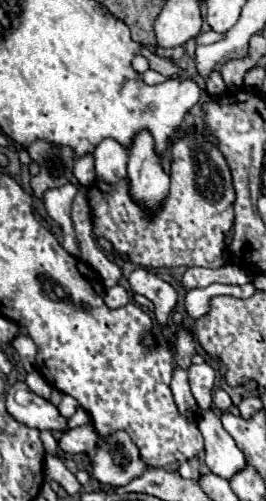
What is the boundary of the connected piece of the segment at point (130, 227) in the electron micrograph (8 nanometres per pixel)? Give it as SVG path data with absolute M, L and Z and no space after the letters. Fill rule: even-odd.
M190 130L186 138L180 138L172 144L172 172L170 172L170 196L164 202L162 210L150 220L146 212L132 202L128 196L128 180L122 180L112 188L112 184L90 184L88 188L88 200L92 206L92 224L94 234L108 238L118 252L124 252L130 262L150 268L174 268L174 266L185 267L207 267L220 268L228 259L228 246L226 238L228 232L234 226L234 186L230 168L216 148L216 144L208 144L200 140L196 130Z

